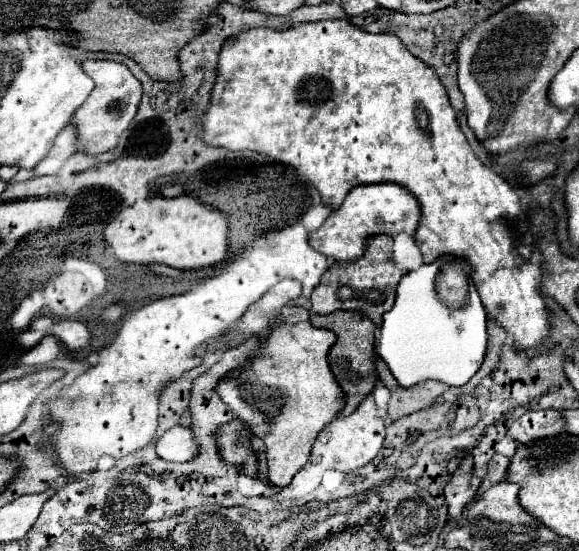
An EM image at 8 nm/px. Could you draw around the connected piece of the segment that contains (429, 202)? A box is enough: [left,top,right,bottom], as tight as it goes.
[197,20,549,348]

